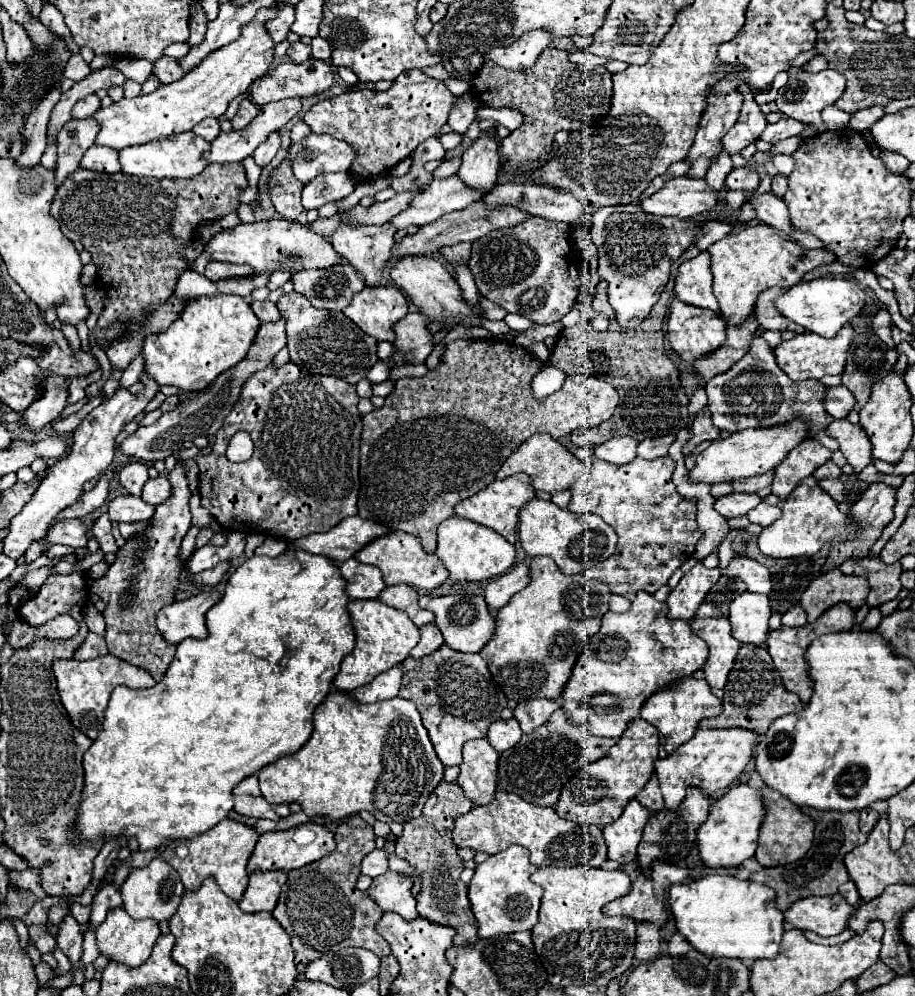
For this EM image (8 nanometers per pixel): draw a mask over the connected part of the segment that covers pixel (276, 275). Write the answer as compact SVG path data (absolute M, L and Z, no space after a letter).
M271 272L269 274L269 282L267 282L267 288L269 290L277 290L279 286L283 286L285 282L287 282L287 278L291 278L291 274L289 272Z

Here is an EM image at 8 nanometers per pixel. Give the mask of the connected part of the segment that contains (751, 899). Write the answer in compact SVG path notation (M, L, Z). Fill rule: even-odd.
M709 874L695 882L673 886L669 892L669 906L677 930L695 950L711 958L759 960L777 956L785 932L785 918L777 908L775 898L773 888L765 884L737 880L735 876L725 874Z

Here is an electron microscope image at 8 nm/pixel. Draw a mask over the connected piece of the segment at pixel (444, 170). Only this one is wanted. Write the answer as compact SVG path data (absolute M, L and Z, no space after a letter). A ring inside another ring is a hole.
M451 158L451 160L443 162L443 164L433 172L433 176L435 176L435 178L447 178L447 176L451 176L451 174L457 174L459 166L461 166L461 158Z

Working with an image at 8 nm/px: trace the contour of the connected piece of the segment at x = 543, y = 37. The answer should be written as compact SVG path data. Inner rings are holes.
M535 30L535 32L523 34L511 46L493 48L491 52L485 54L485 58L491 58L495 64L501 64L503 68L523 70L523 68L531 68L531 64L535 64L539 54L545 48L549 48L549 42L551 42L549 32Z

